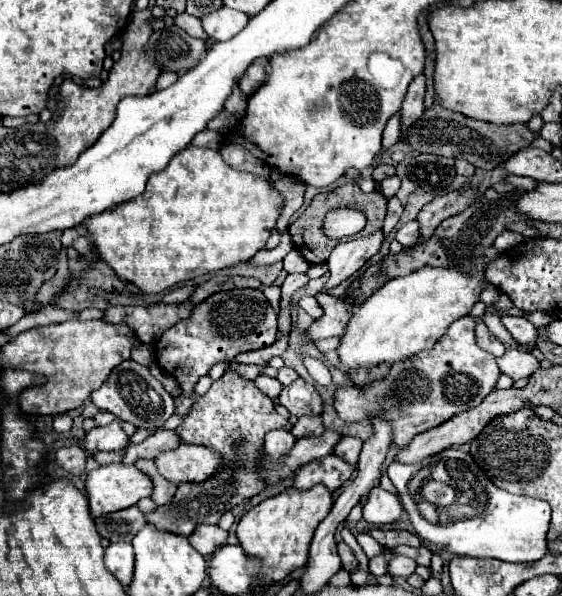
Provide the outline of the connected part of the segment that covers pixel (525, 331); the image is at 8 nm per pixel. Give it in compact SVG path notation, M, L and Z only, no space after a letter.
M504 314L500 316L502 324L508 328L508 332L520 342L520 344L536 344L538 342L538 332L536 328L526 320L526 318L518 318L518 316L510 316Z

